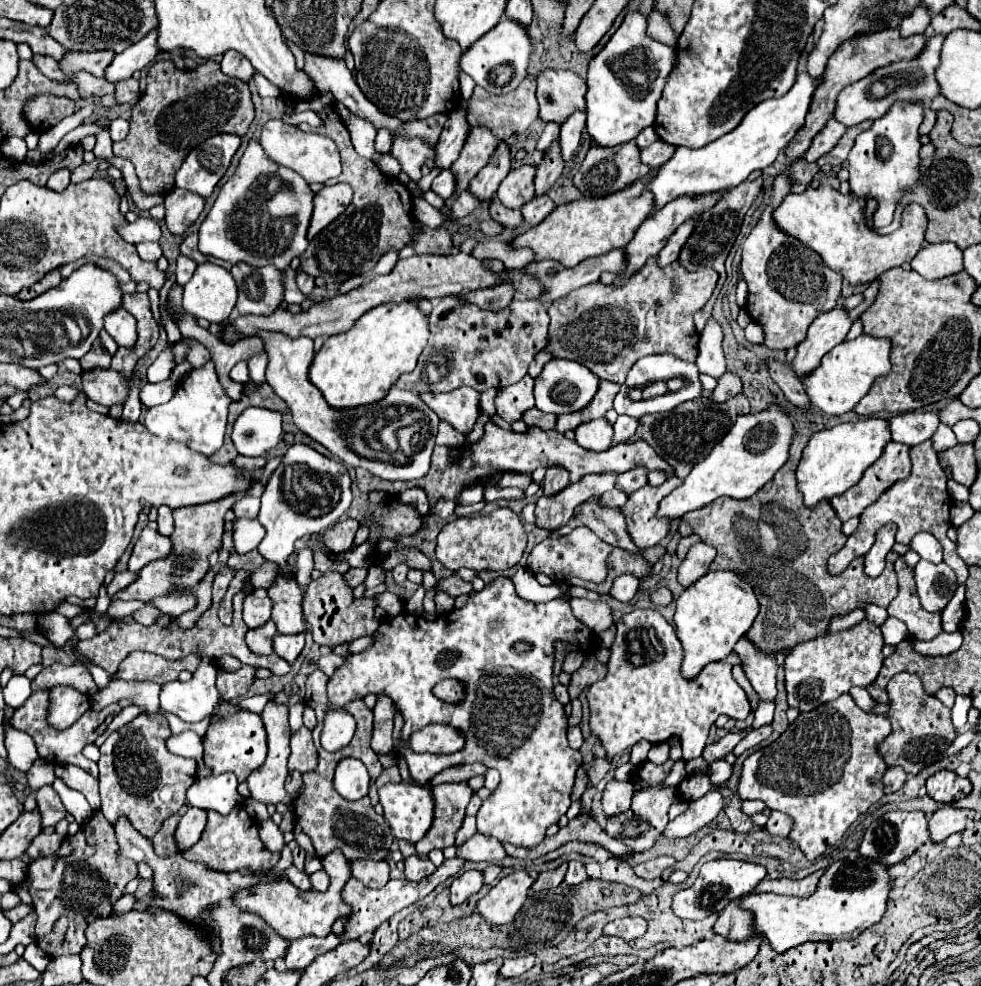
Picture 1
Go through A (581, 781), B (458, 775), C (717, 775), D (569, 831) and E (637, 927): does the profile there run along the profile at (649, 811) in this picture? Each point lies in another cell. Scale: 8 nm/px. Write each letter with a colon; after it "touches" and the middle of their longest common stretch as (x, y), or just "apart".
A: apart
B: apart
C: apart
D: touches (617, 839)
E: apart

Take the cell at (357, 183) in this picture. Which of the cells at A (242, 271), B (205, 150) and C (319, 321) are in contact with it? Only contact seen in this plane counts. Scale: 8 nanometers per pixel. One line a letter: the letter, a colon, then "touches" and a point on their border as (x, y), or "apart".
A: apart
B: apart
C: touches (432, 253)

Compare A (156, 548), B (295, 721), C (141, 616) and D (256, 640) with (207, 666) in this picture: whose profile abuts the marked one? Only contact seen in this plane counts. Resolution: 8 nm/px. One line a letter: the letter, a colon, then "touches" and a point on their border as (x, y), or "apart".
A: apart
B: apart
C: apart
D: apart

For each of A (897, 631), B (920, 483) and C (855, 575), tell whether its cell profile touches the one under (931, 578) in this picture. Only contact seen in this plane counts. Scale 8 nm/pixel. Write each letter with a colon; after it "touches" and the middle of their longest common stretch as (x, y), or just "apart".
A: apart
B: touches (952, 571)
C: apart

